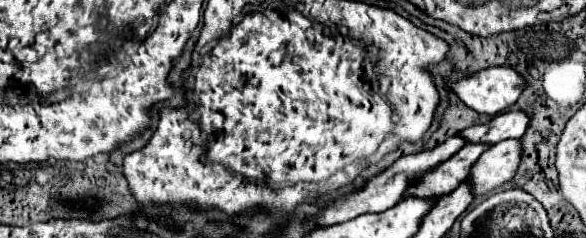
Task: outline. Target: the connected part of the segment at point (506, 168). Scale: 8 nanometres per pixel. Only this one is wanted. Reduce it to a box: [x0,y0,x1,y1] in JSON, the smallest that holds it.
[468,139,522,195]

